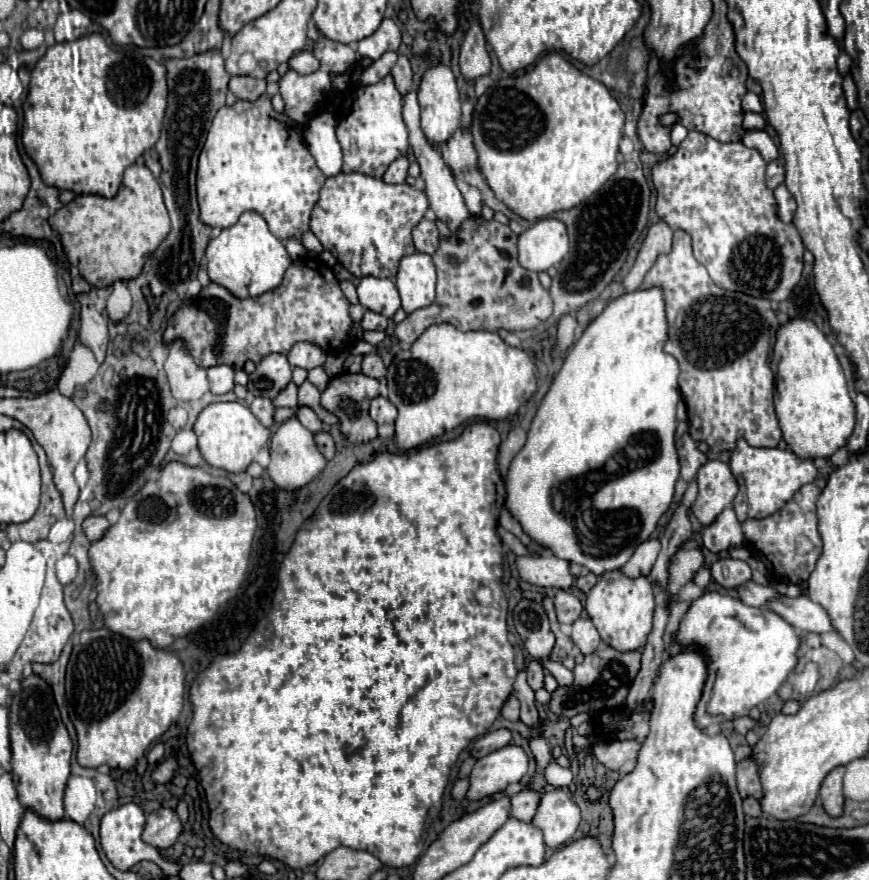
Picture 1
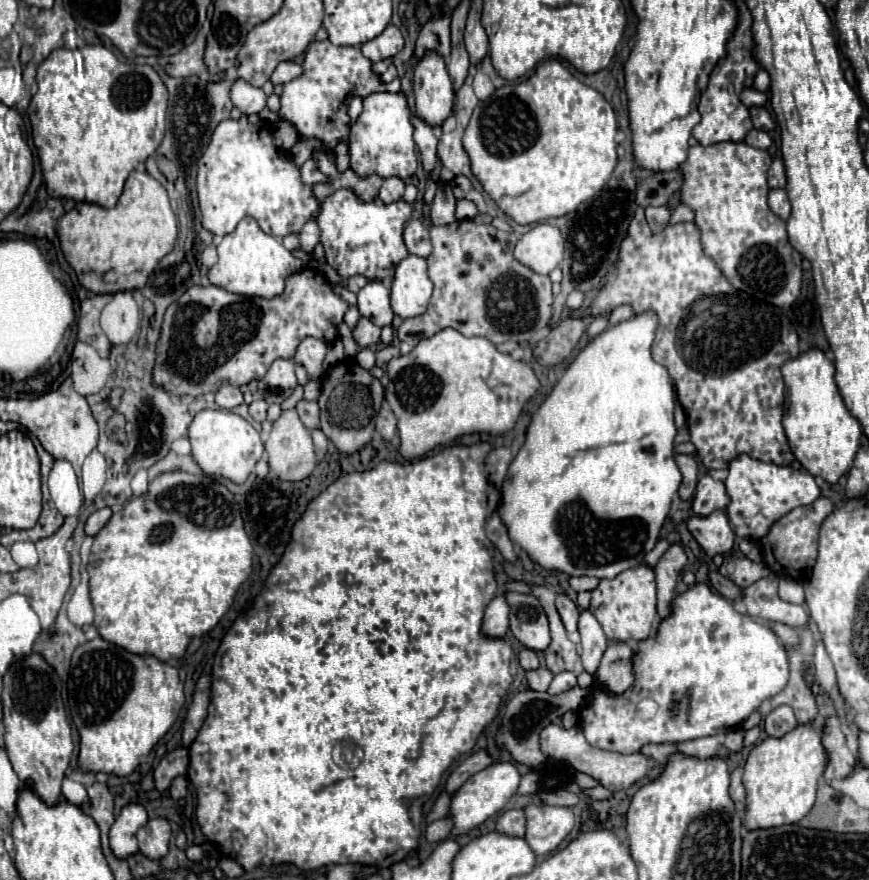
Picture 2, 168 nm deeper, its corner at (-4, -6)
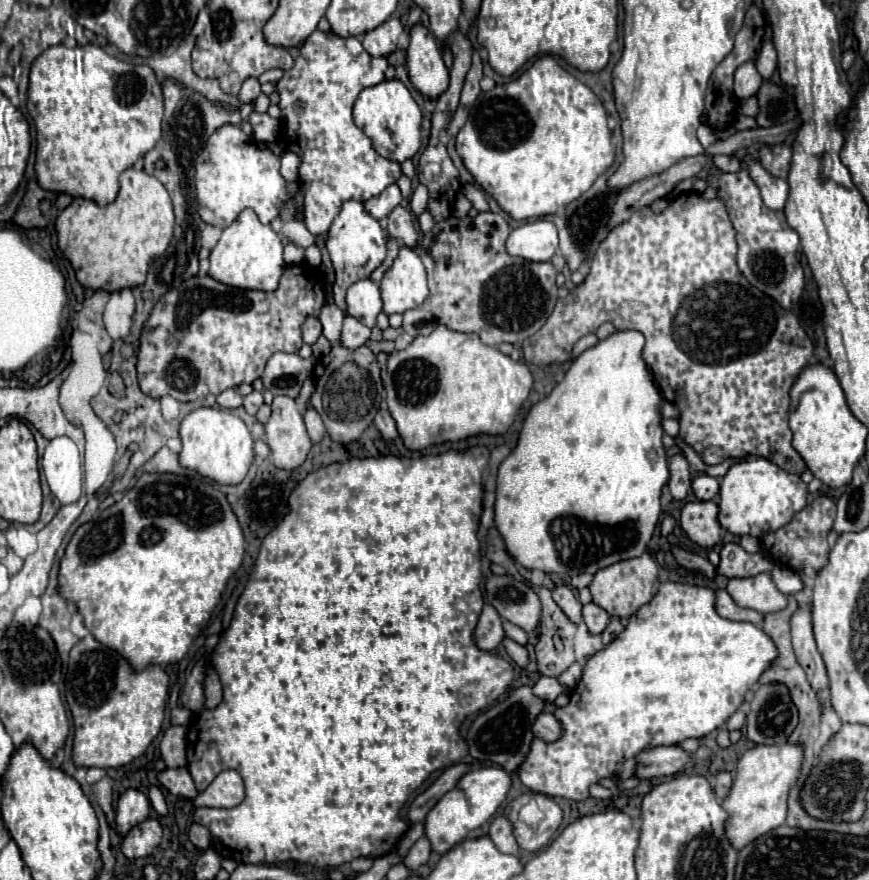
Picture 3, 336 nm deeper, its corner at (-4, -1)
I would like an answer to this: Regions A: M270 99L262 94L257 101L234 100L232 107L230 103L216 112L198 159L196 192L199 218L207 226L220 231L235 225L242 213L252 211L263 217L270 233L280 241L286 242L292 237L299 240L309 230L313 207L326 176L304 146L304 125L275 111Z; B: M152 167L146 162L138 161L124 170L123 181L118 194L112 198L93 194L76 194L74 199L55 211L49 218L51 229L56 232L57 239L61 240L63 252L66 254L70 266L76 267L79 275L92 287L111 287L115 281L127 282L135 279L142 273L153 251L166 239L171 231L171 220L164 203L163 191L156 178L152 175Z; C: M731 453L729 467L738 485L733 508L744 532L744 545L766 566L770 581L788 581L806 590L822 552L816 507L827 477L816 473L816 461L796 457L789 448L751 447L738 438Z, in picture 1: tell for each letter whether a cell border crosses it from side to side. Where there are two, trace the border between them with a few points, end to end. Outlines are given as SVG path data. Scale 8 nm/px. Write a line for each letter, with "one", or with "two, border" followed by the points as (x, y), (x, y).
A: one
B: one
C: two, border (819, 476), (804, 484), (774, 512), (762, 518), (750, 518), (740, 523)

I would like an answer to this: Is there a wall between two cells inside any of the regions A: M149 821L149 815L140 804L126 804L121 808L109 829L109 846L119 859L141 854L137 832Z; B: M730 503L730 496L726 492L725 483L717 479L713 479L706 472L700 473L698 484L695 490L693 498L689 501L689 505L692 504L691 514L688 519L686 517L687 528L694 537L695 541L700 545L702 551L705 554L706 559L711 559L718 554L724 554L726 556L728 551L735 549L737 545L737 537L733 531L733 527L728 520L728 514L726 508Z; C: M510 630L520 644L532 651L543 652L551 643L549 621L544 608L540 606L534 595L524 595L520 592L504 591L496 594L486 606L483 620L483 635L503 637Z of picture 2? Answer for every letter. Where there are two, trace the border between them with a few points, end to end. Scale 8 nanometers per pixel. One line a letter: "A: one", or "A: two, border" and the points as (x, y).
A: one
B: two, border (725, 510), (714, 510), (708, 516), (691, 514)
C: two, border (504, 592), (508, 603), (509, 629)

